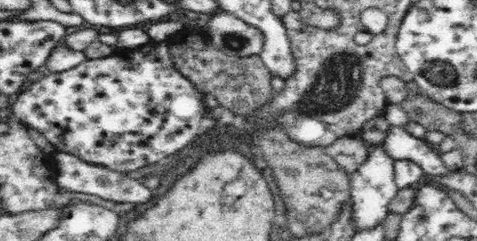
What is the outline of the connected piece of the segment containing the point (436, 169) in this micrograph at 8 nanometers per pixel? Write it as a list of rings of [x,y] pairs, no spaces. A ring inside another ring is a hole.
[[[390,125],[382,146],[384,146],[386,152],[390,153],[394,161],[412,160],[420,165],[428,175],[442,177],[442,175],[448,175],[455,170],[442,162],[440,153],[425,139],[415,137],[406,132],[404,128],[395,125]]]

